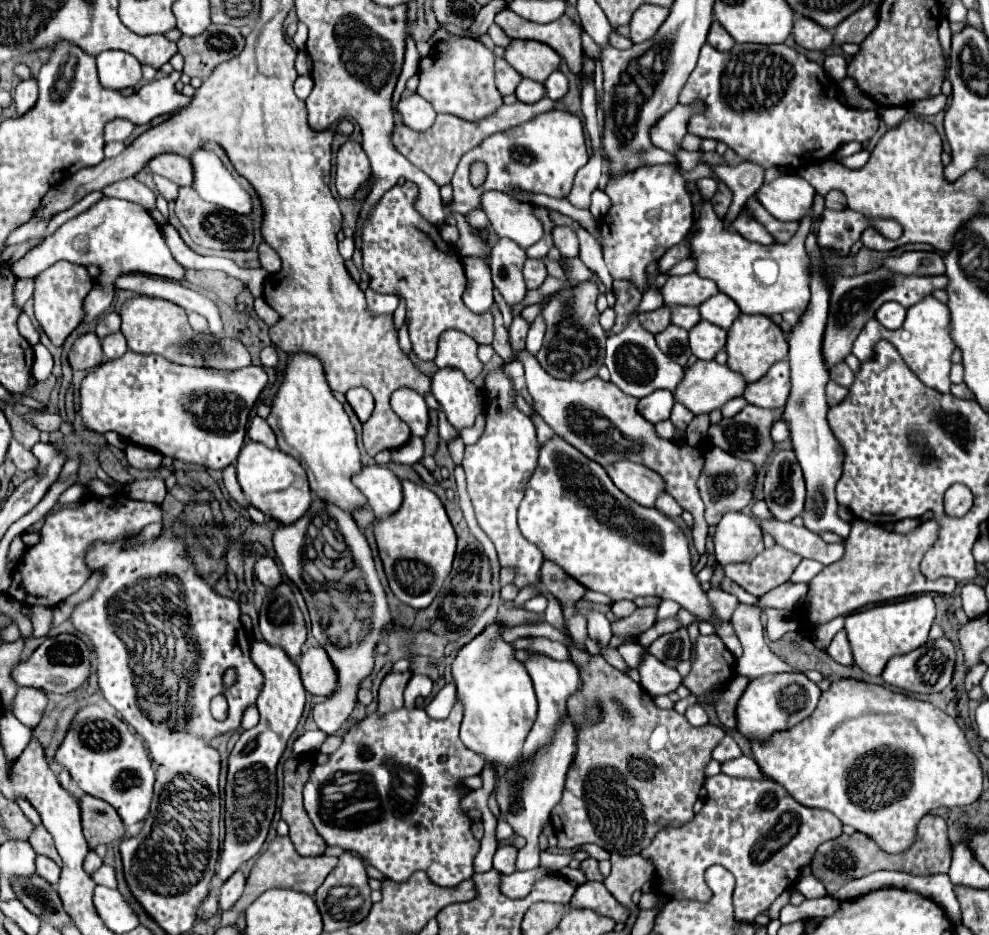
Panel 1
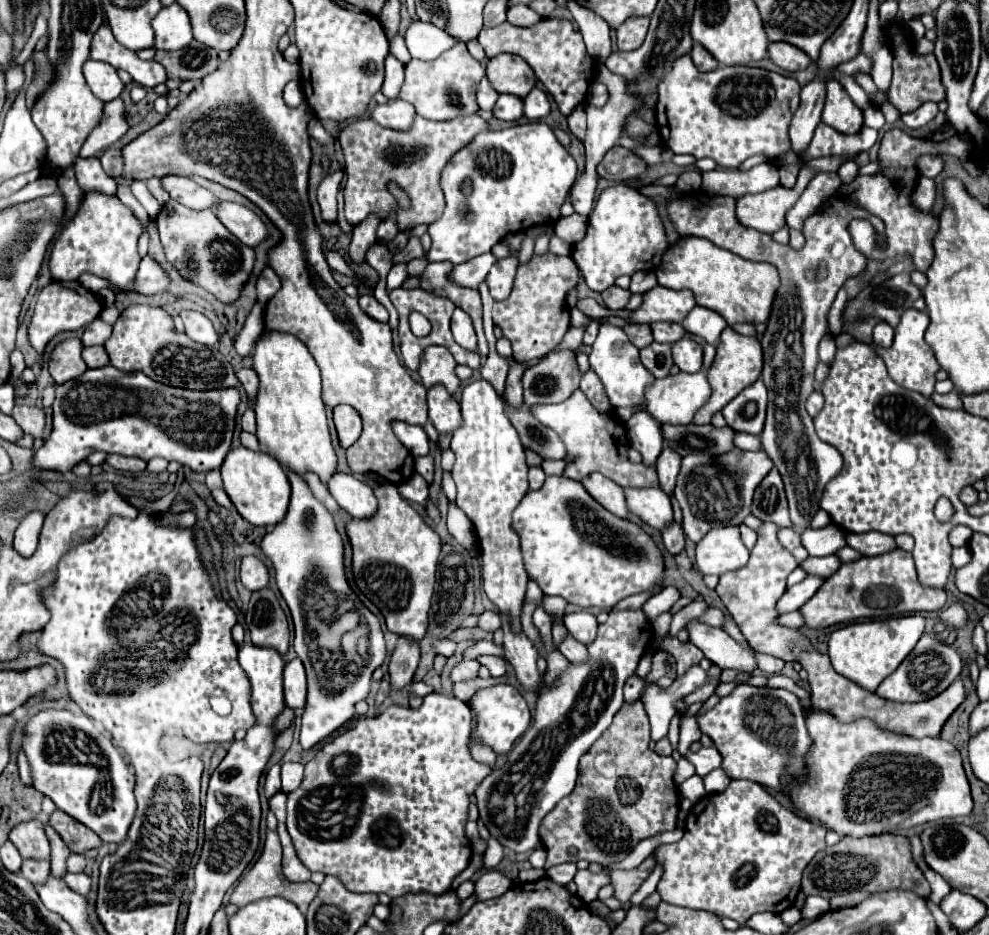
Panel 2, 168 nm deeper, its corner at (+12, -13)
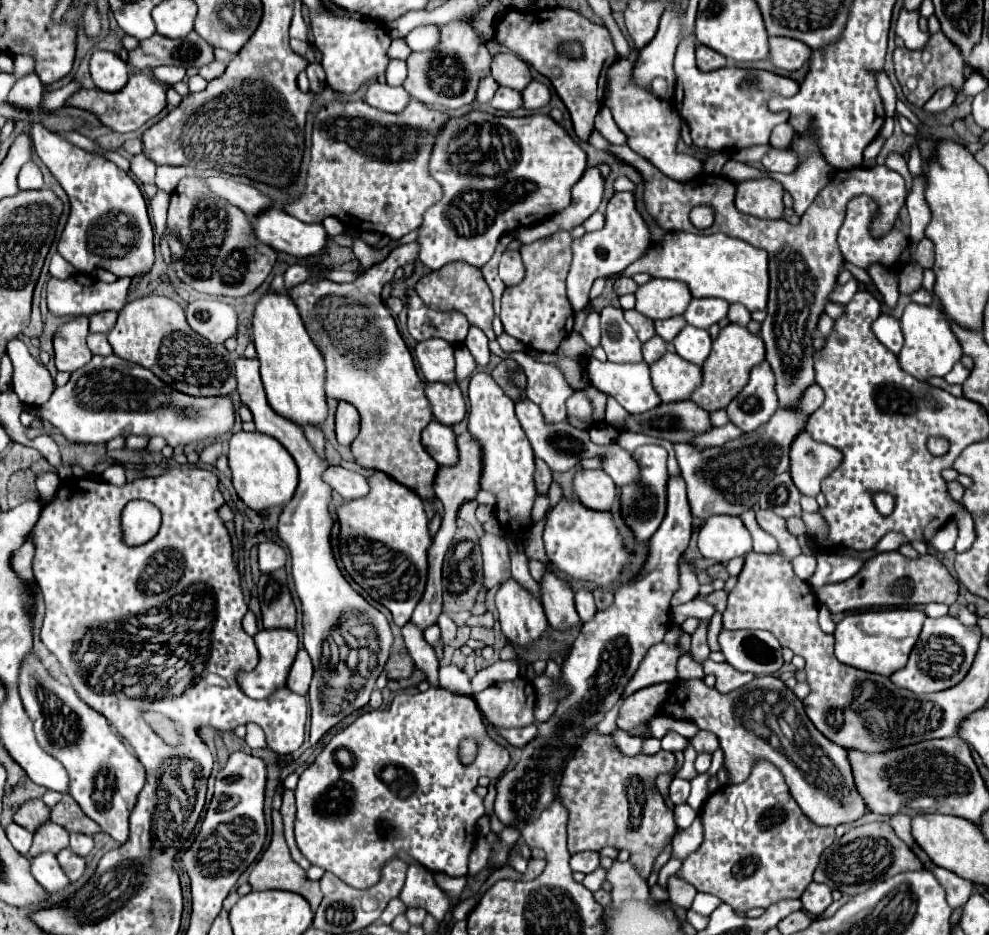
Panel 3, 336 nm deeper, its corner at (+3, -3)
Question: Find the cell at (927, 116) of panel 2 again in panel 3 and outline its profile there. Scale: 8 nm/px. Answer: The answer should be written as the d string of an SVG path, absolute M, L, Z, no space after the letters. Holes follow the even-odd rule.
M944 87L944 89L940 89L940 91L924 105L924 109L930 111L930 113L944 111L944 109L948 109L948 107L954 103L956 95L958 95L958 91L956 91L954 87Z

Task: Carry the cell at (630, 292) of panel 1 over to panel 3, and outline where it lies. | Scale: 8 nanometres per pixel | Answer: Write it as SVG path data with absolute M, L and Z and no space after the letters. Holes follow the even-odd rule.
M618 277L618 279L614 281L614 291L616 291L618 295L636 293L636 289L638 289L638 285L636 285L630 277Z

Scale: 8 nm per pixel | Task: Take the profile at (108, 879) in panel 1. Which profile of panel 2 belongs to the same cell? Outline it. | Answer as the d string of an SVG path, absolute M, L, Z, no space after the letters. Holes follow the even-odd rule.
M67 873L65 877L65 883L75 891L75 893L81 893L81 895L89 895L91 891L91 877L85 875L85 873Z

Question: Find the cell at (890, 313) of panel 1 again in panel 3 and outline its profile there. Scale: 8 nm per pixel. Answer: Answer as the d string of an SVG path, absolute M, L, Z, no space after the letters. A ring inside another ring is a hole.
M882 313L874 323L872 323L872 331L876 335L876 339L888 347L894 355L900 353L902 345L904 345L904 339L902 339L902 329L900 329L900 323L888 315L888 313Z

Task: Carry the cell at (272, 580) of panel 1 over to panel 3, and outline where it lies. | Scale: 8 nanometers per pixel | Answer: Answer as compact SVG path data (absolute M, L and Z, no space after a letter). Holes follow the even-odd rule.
M266 541L266 543L260 543L260 547L258 547L258 561L260 561L262 573L272 573L272 571L284 567L286 553L280 545Z

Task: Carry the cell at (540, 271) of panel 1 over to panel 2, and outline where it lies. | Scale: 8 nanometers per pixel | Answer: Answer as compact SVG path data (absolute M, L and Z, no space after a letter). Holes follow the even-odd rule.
M545 253L541 257L533 255L527 265L519 265L511 295L493 305L493 321L511 341L515 361L531 363L561 343L569 329L569 307L565 305L565 297L567 291L577 285L577 281L579 269L571 257Z

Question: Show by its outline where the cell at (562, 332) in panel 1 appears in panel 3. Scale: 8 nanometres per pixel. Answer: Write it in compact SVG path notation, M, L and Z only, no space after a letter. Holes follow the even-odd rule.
M524 351L510 353L512 359L524 367L526 373L526 397L542 409L546 423L560 423L566 419L566 399L572 395L570 385L566 383L560 369L546 363L536 363Z

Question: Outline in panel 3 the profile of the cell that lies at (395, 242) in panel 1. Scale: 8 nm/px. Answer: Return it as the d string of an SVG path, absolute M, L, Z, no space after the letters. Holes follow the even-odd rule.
M410 291L408 297L408 331L416 341L440 337L452 345L462 345L468 333L468 321L460 313L442 313L426 307L422 299Z

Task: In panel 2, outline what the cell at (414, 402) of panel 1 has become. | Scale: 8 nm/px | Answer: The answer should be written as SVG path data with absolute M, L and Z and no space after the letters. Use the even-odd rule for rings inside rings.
M393 421L393 433L401 443L417 457L417 455L427 455L429 453L429 437L419 425L409 425L403 421Z

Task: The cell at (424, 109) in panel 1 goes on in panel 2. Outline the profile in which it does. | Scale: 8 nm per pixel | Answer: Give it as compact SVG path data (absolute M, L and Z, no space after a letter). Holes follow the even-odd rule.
M395 99L395 101L389 101L387 105L377 105L371 111L371 117L383 127L405 131L405 129L409 129L409 125L413 125L415 109L407 101Z

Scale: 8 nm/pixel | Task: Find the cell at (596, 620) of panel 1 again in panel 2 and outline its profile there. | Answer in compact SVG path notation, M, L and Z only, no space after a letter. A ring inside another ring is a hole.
M577 611L565 615L565 627L583 645L591 645L593 639L597 637L597 619L589 611Z

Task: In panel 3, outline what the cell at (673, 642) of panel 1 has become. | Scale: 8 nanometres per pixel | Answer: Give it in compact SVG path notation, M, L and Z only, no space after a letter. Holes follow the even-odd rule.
M682 655L678 659L678 677L682 679L704 679L704 671L700 663L694 663L690 655Z

